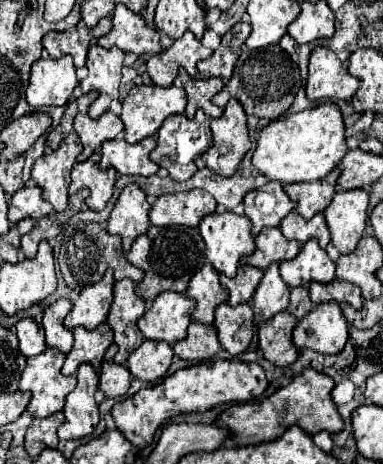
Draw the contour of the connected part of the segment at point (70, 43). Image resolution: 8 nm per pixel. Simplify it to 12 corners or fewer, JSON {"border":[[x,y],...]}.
{"border":[[77,29],[49,31],[43,47],[53,59],[71,55],[75,67],[87,61]]}

